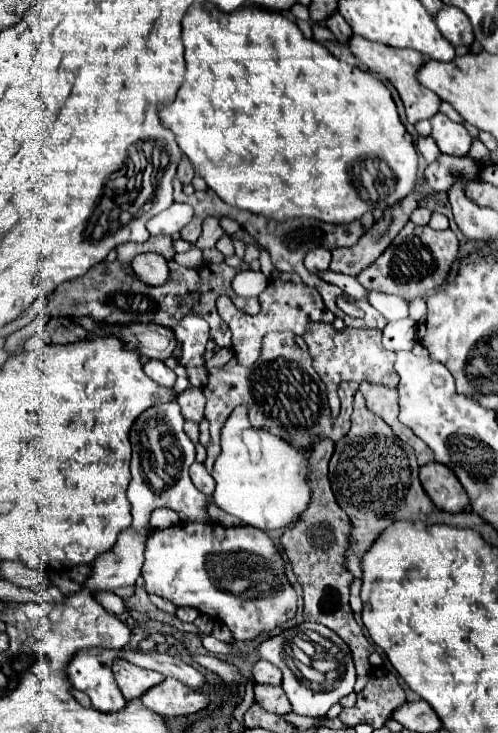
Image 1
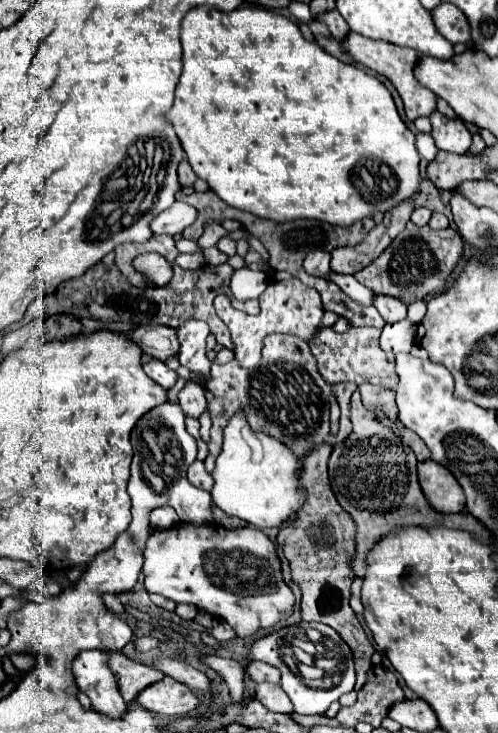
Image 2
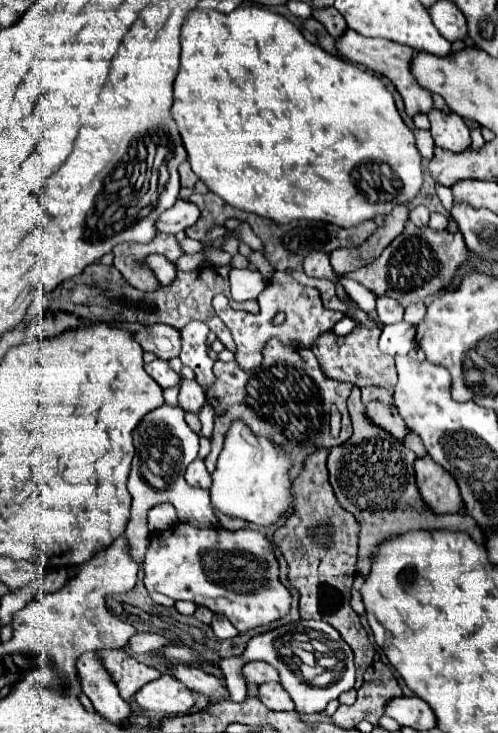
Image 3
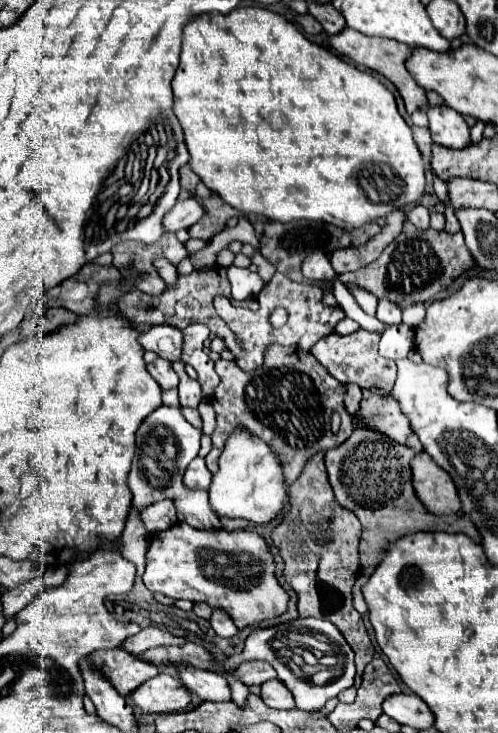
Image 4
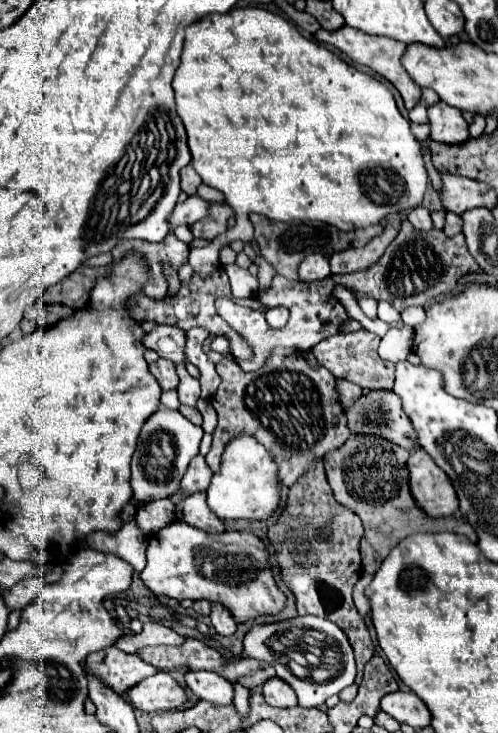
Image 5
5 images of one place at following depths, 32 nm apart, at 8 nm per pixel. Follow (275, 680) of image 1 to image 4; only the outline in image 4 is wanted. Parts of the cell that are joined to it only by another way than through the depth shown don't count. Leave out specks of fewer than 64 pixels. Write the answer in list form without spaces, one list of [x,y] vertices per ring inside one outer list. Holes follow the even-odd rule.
[[[250,660],[250,662],[242,662],[238,668],[232,668],[230,672],[224,672],[226,676],[238,678],[240,682],[244,682],[246,686],[262,686],[268,680],[276,678],[276,670],[260,660]]]

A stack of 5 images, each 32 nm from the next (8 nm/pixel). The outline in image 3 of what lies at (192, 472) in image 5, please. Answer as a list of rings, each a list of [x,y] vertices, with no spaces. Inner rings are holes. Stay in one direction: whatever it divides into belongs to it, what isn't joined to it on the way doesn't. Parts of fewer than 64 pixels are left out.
[[[196,458],[196,460],[188,466],[188,470],[186,470],[186,482],[188,482],[190,486],[194,486],[194,488],[204,488],[204,490],[210,488],[212,478],[210,478],[210,472],[206,470],[202,458]]]

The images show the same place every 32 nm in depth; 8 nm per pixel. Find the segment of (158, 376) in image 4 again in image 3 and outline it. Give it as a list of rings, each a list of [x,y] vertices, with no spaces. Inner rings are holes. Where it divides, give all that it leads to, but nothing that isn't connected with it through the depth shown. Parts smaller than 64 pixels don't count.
[[[156,358],[154,362],[146,364],[144,368],[146,368],[146,372],[148,372],[162,388],[172,388],[172,386],[178,386],[178,382],[180,382],[180,376],[168,366],[166,360]]]

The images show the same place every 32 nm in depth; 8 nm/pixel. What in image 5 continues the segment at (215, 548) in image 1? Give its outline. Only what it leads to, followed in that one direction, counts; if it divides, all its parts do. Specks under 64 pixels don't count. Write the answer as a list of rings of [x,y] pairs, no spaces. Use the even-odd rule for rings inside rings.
[[[174,520],[148,540],[142,582],[154,596],[206,598],[230,608],[238,622],[276,614],[284,606],[284,594],[276,588],[262,540],[248,532],[206,534],[184,520]]]

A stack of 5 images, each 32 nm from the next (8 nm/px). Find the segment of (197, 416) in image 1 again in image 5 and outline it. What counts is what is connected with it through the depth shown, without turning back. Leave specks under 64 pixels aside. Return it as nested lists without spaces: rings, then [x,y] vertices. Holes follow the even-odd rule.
[[[176,364],[176,372],[180,376],[180,384],[178,384],[180,402],[188,404],[188,406],[196,406],[196,402],[200,398],[200,382],[188,374],[184,364]]]

